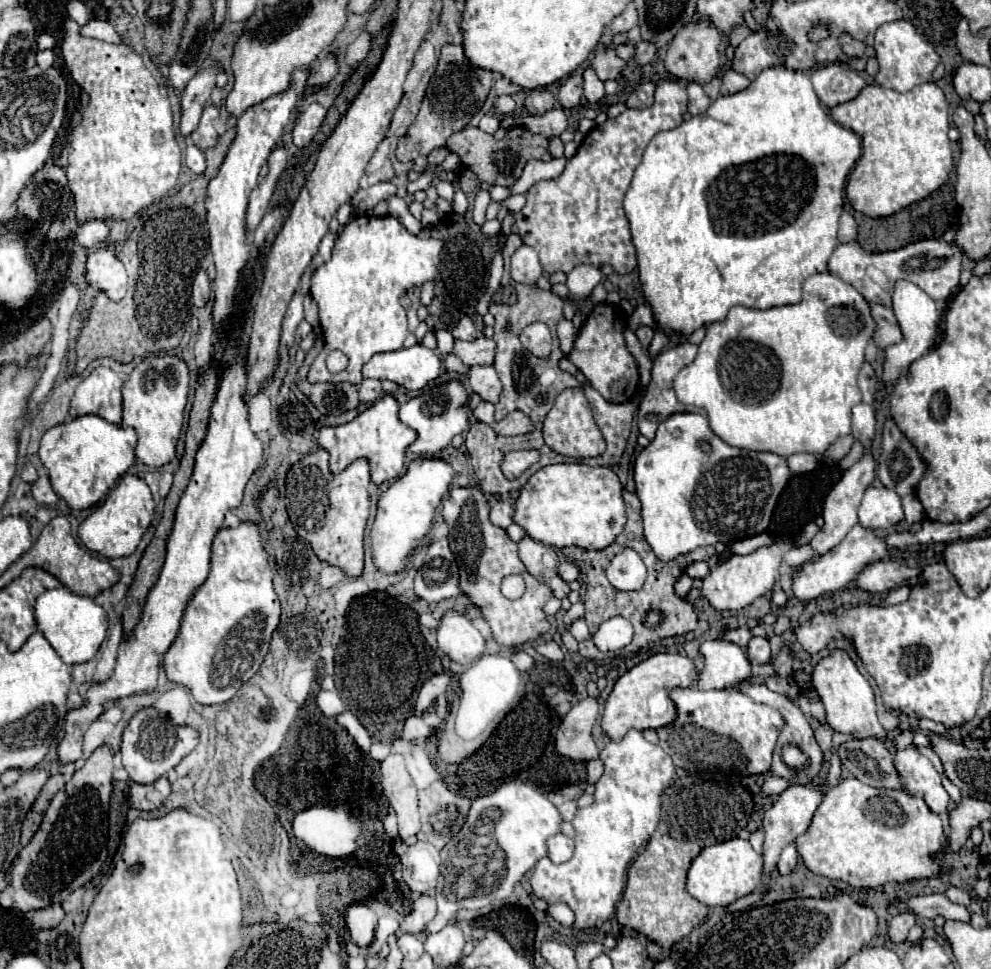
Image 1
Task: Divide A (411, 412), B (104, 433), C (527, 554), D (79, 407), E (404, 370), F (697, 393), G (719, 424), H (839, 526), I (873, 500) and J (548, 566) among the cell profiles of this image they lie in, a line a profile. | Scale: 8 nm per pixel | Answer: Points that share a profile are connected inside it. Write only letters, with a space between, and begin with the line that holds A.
A
B
C J
D
E
F G
H
I

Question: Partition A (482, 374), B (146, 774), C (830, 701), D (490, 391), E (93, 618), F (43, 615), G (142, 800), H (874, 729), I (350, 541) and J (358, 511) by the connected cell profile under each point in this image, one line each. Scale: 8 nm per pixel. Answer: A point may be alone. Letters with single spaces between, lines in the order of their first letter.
A D
B
C H
E F
G
I J

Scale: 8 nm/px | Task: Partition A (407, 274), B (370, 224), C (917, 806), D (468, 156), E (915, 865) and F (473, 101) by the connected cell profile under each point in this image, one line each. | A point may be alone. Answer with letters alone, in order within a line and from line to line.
A B
C E
D
F

